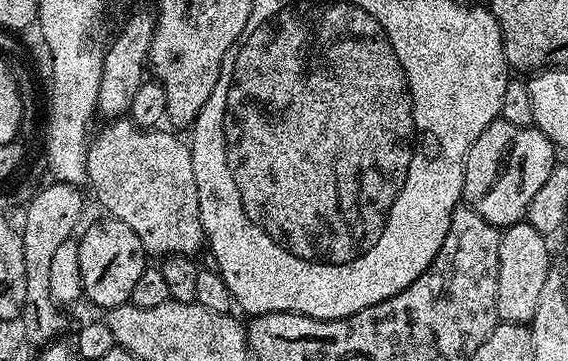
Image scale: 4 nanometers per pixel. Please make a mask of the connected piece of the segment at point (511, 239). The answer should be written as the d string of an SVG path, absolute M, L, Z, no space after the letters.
M528 220L518 225L510 225L502 232L499 243L499 295L497 296L497 316L510 325L532 322L543 283L551 268L549 245L546 234L535 231Z

